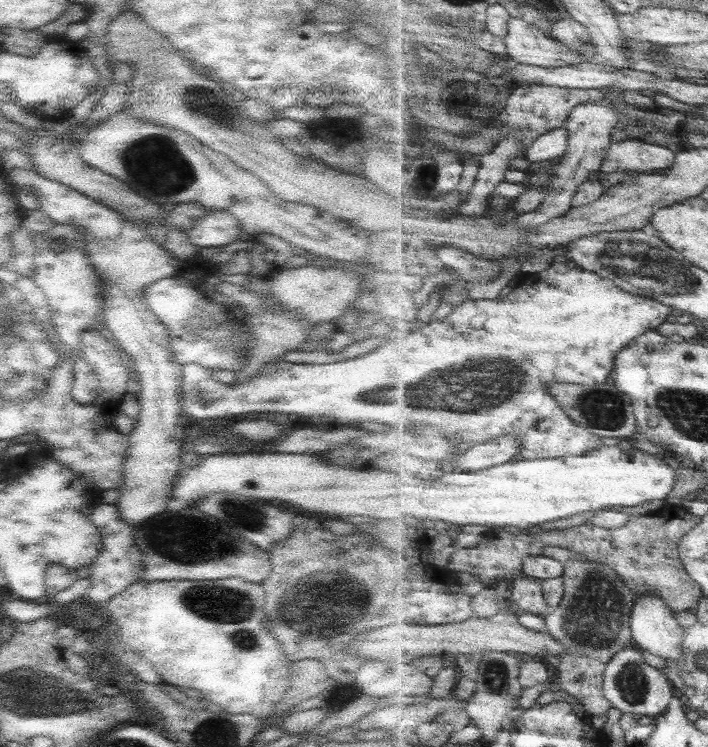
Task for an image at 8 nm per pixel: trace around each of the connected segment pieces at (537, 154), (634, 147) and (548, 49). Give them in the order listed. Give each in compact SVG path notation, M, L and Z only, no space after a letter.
M567 126L557 128L553 132L538 138L532 147L527 149L524 156L532 164L549 160L557 163L567 153L570 144L570 130Z
M638 138L630 139L612 145L601 171L636 171L652 174L658 170L672 168L675 165L677 153L654 142L646 144Z
M522 17L511 18L509 33L505 41L508 56L521 63L546 68L580 64L578 56L582 55L582 52L574 52Z

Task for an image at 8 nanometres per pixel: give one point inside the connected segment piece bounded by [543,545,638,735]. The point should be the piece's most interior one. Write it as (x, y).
(594, 622)

